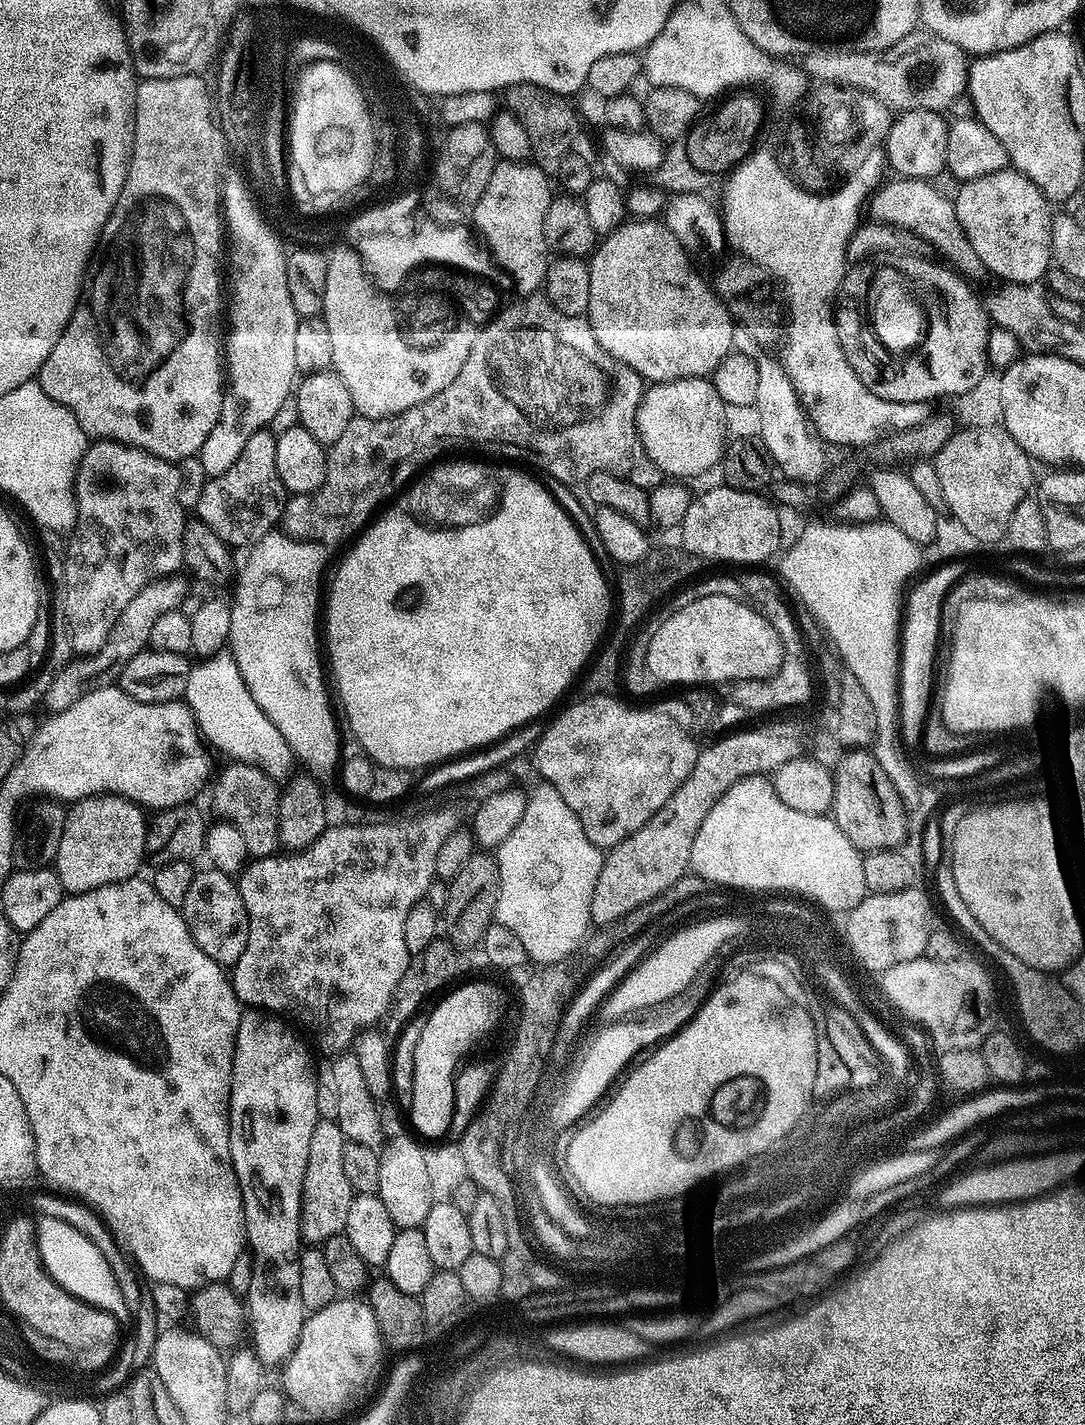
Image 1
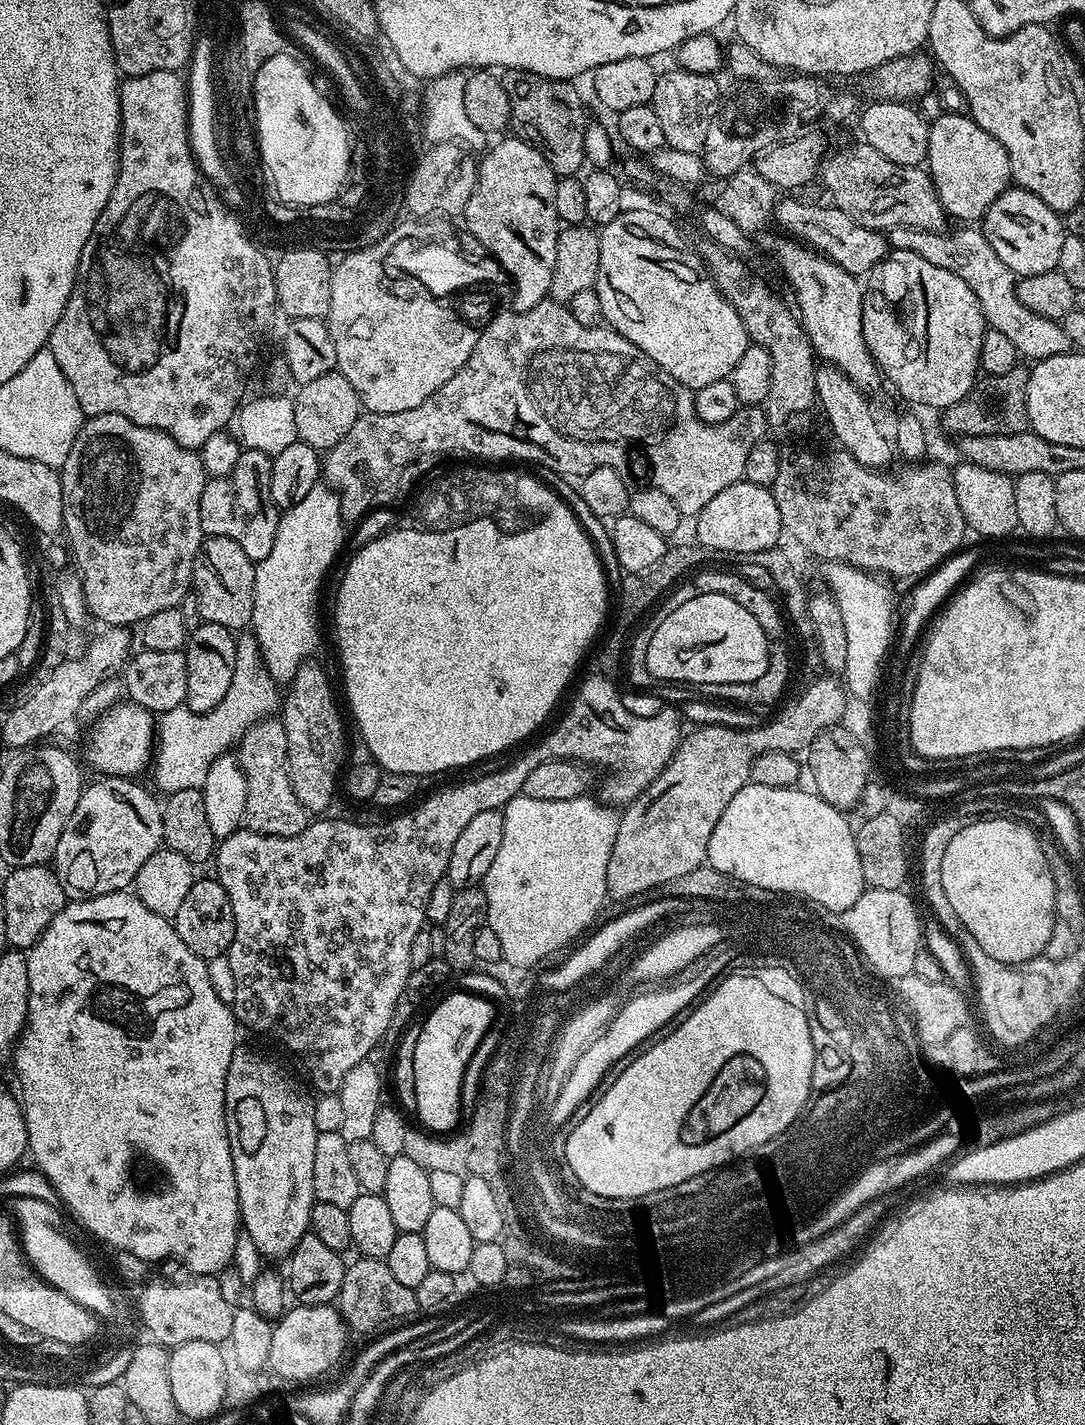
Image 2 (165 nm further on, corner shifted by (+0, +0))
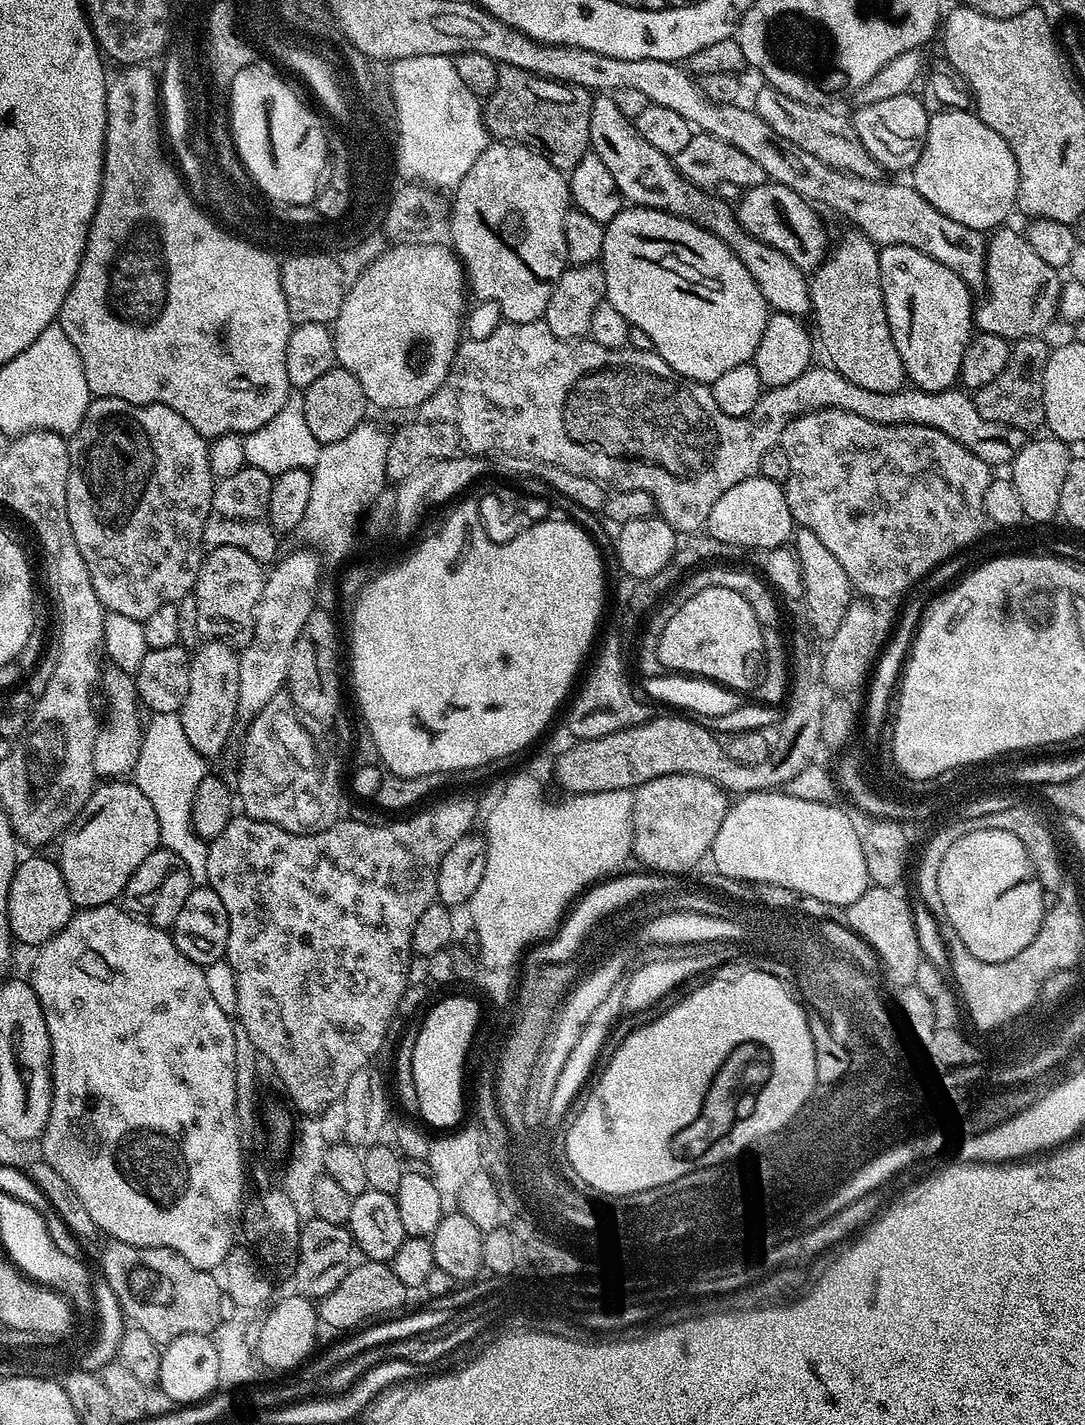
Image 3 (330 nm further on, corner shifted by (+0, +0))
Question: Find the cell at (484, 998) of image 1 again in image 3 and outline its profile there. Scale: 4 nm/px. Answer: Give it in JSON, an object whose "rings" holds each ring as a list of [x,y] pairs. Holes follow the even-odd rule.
{"rings":[[[448,996],[426,1012],[424,1021],[416,1028],[412,1055],[414,1090],[420,1107],[418,1116],[432,1128],[452,1130],[465,1119],[464,1063],[470,1059],[472,1040],[482,1024],[480,1008],[468,996]]]}

